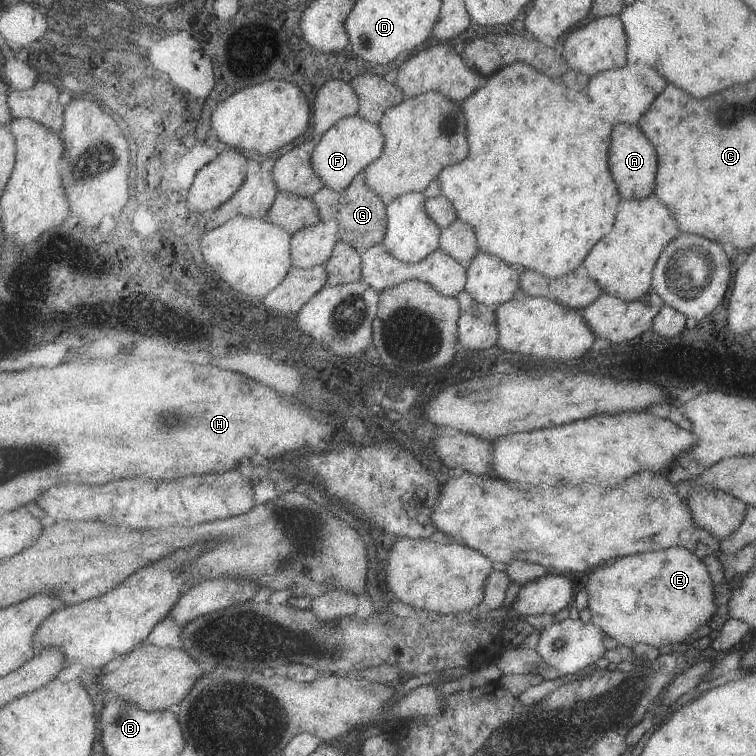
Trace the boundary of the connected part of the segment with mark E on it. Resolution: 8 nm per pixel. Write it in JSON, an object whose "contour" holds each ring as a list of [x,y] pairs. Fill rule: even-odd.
{"contour":[[[669,547],[657,551],[645,551],[616,558],[609,566],[595,567],[585,578],[585,590],[588,596],[590,622],[613,638],[618,645],[633,647],[637,643],[645,643],[652,647],[663,647],[666,644],[685,642],[687,638],[717,610],[713,584],[705,564],[691,552],[681,547]]]}

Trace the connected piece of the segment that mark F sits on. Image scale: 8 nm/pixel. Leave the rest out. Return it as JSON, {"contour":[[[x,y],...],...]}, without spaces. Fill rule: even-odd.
{"contour":[[[359,114],[341,119],[330,131],[320,136],[311,162],[325,186],[341,192],[351,186],[358,174],[383,156],[385,146],[386,136],[383,129]]]}

